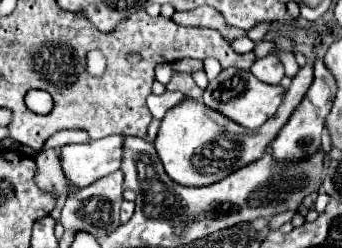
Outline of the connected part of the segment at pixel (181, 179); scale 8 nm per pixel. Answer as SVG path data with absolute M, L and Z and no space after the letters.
M307 61L307 65L301 67L299 73L293 77L293 83L287 89L283 103L277 109L275 117L267 119L267 123L263 123L263 133L257 133L257 135L255 135L255 131L245 131L245 127L239 127L237 123L223 119L223 115L219 115L217 111L207 111L207 107L203 107L203 103L185 99L183 103L179 103L177 107L167 111L167 115L161 121L157 139L153 143L157 149L157 155L163 163L165 173L169 175L171 181L175 181L179 185L205 187L205 185L225 179L227 175L231 175L237 169L247 167L249 163L261 159L265 155L267 145L279 133L279 129L287 123L287 119L291 117L295 107L301 103L303 95L311 87L311 83L313 83L313 63Z

